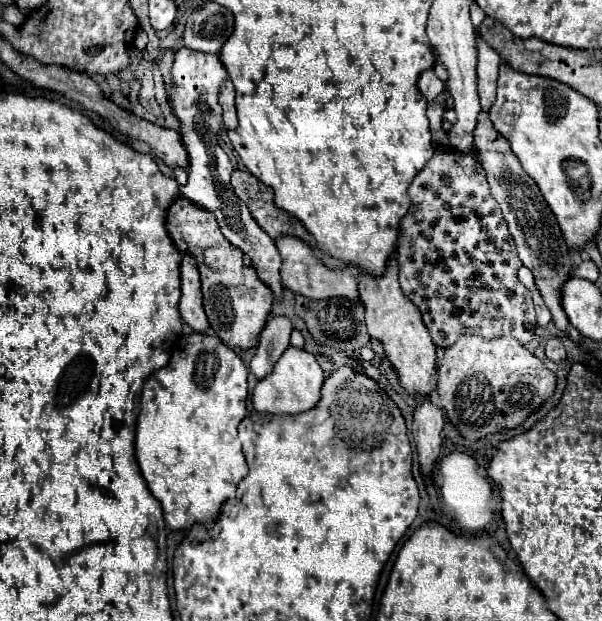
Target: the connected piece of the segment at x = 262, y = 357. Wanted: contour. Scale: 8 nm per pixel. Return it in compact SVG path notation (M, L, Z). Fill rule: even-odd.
M271 316L271 320L261 332L259 346L249 364L257 380L263 380L263 376L269 376L273 372L275 360L279 360L279 356L289 348L289 336L291 336L291 320L285 316Z

